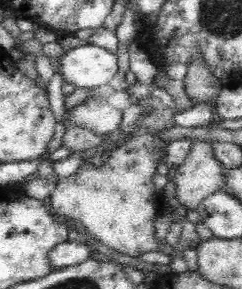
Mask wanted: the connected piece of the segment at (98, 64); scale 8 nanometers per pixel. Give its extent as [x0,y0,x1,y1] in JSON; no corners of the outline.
[55,44,117,89]

